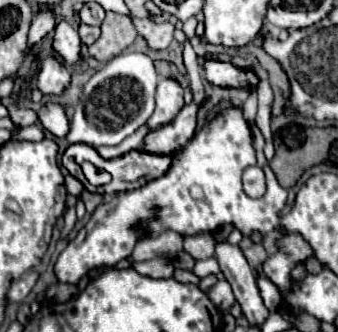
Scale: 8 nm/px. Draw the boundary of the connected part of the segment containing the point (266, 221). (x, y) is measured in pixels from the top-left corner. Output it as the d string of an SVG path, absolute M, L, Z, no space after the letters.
M228 109L202 127L186 145L174 153L174 165L158 181L150 181L144 189L122 193L122 197L102 203L88 225L80 229L74 241L60 253L54 266L58 281L76 285L90 269L100 265L116 265L128 259L138 233L132 229L140 217L150 237L160 235L164 229L172 229L182 235L194 235L202 231L216 231L224 223L232 223L244 235L252 231L268 233L280 225L280 211L274 207L262 207L260 199L252 199L242 189L242 171L256 165L256 153L252 147L252 135L248 123L242 119L240 109Z

